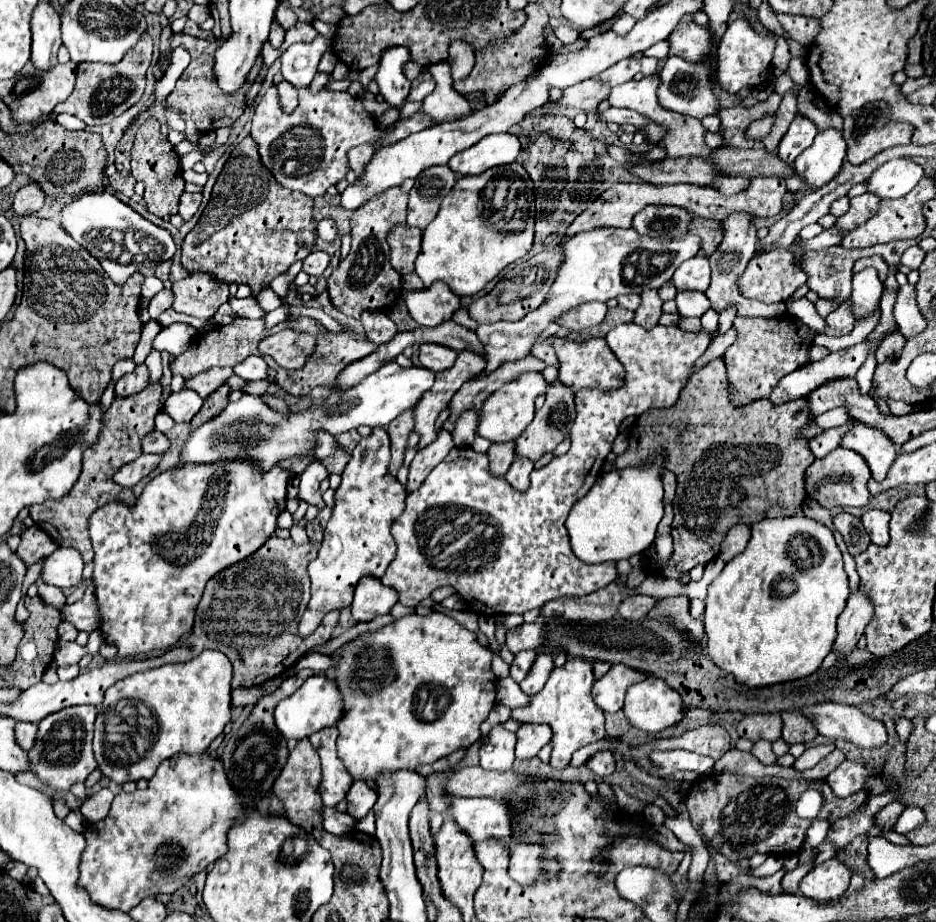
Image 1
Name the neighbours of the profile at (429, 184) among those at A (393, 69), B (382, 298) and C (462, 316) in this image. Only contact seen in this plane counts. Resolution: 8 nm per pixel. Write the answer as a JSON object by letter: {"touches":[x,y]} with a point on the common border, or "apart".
{"A":"apart","B":{"touches":[407,208]},"C":"apart"}

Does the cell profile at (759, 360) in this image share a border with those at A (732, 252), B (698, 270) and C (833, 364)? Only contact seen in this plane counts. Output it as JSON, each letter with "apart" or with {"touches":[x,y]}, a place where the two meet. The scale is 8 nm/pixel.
{"A":{"touches":[761,316]},"B":"apart","C":{"touches":[796,369]}}

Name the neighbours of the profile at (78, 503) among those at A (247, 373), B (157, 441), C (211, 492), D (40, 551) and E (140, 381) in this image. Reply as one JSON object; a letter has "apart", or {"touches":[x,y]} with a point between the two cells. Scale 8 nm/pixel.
{"A":"apart","B":{"touches":[142,439]},"C":{"touches":[96,510]},"D":{"touches":[46,534]},"E":{"touches":[132,394]}}

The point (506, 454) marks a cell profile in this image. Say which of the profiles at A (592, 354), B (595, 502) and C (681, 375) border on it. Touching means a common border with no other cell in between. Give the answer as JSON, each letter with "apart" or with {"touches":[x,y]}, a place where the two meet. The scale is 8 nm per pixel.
{"A":"apart","B":"apart","C":{"touches":[488,468]}}

